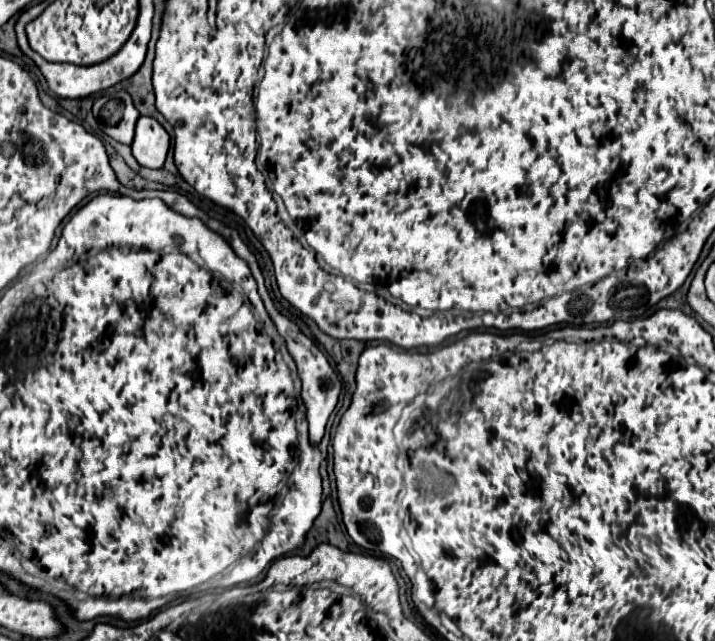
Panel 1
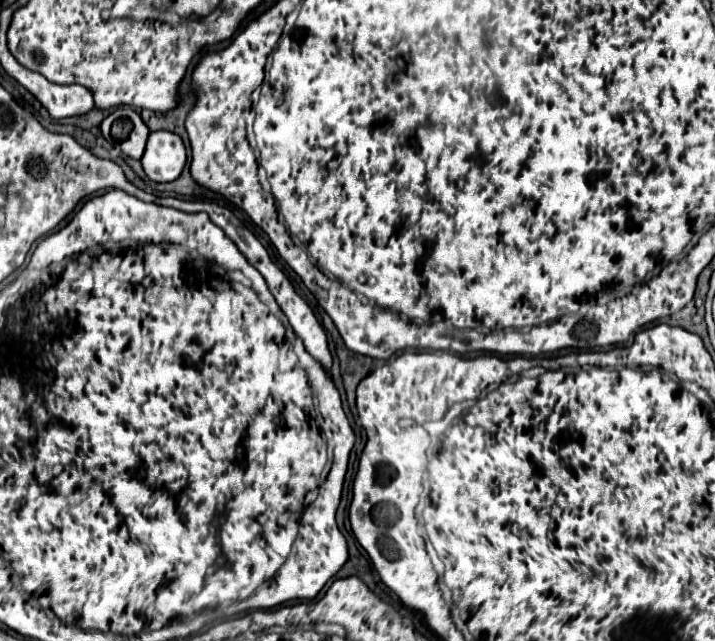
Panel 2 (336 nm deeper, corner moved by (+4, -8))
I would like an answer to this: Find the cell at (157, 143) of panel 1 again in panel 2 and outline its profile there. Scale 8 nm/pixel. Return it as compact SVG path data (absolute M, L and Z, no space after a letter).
M171 131L149 133L141 165L151 181L175 181L187 163L187 151L179 135Z

